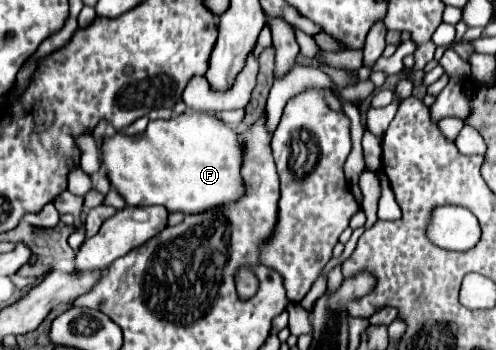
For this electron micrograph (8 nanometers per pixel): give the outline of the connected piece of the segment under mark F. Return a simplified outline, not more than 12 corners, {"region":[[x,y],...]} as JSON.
{"region":[[206,112],[100,142],[128,206],[238,200],[240,142]]}

